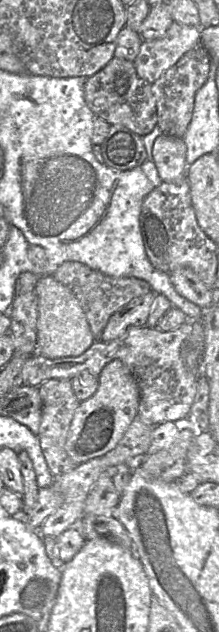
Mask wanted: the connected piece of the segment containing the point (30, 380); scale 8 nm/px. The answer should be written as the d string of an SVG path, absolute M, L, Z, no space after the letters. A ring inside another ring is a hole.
M192 322L165 332L156 327L140 327L129 330L121 338L112 341L94 341L81 355L50 359L40 354L26 358L22 368L23 384L38 387L50 379L72 380L82 372L99 376L109 362L119 359L137 380L140 401L137 417L144 423L156 426L166 421L181 422L181 426L192 426L190 410L197 391L197 377L186 367L181 357L181 345L192 332Z

